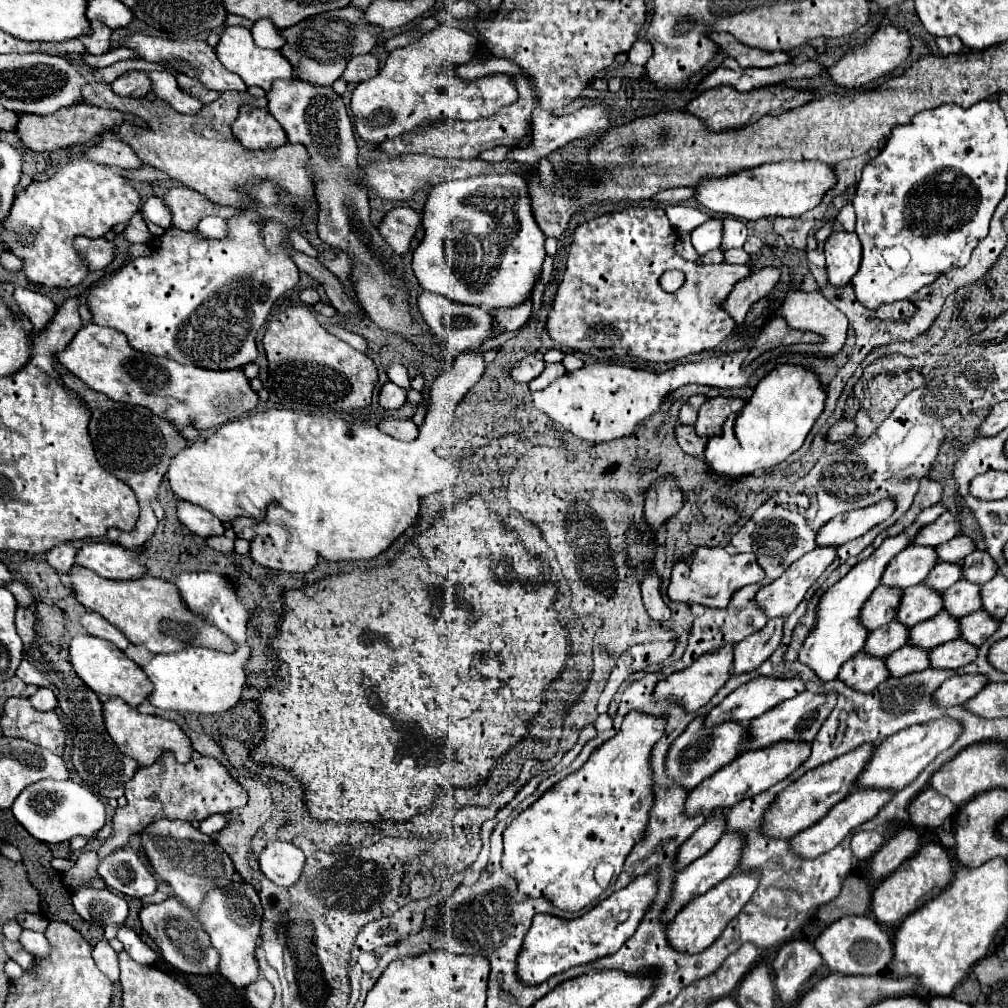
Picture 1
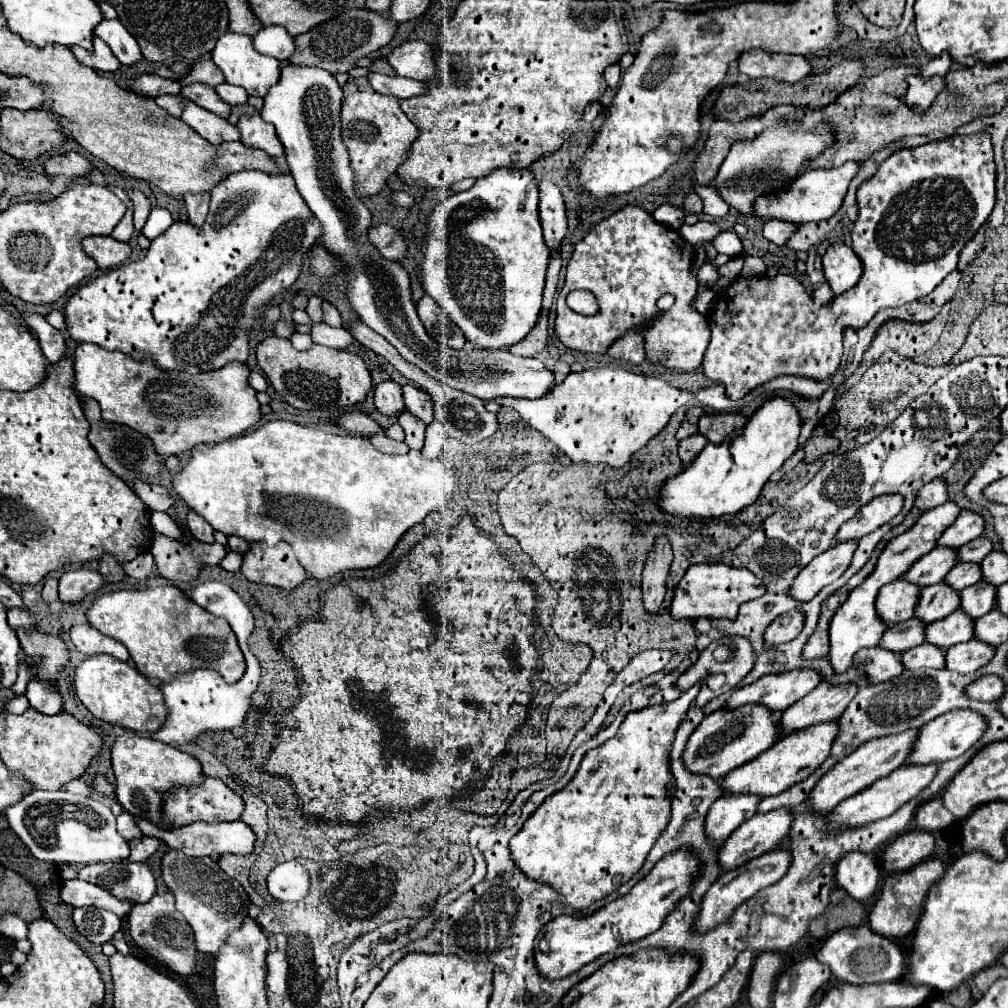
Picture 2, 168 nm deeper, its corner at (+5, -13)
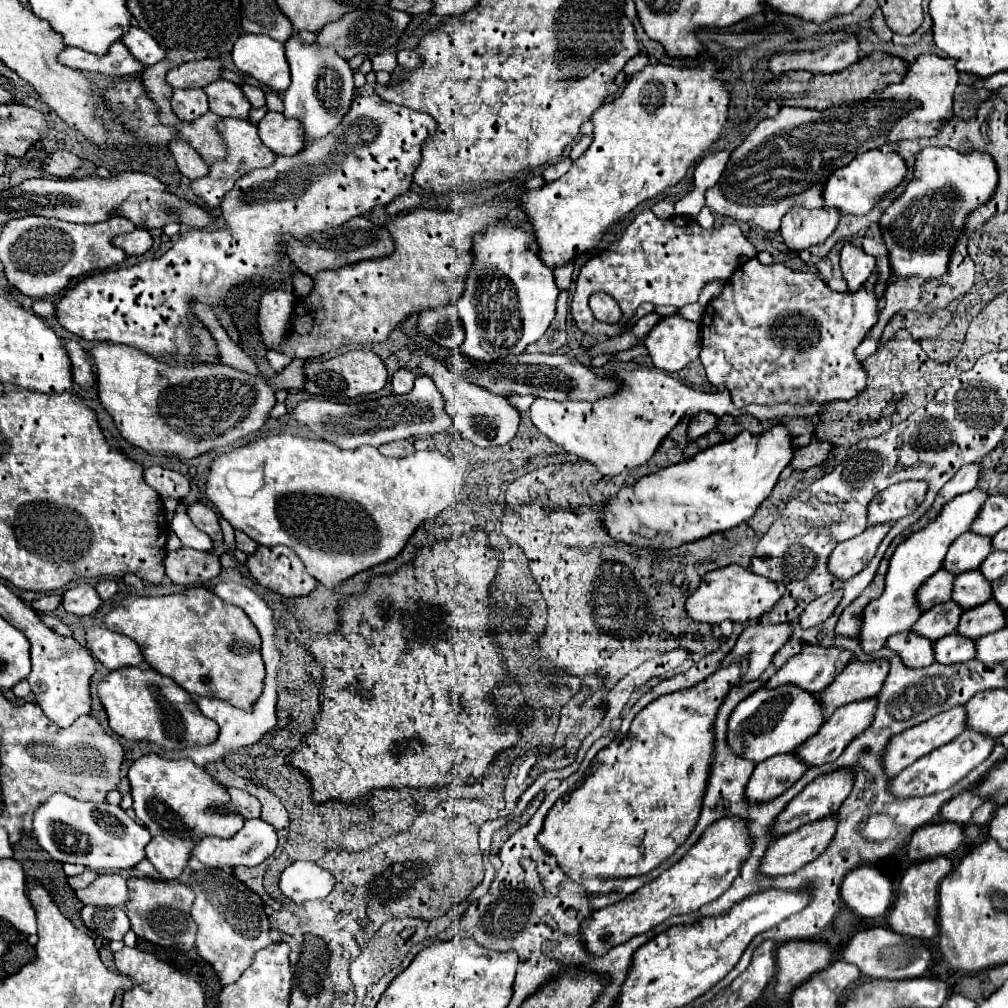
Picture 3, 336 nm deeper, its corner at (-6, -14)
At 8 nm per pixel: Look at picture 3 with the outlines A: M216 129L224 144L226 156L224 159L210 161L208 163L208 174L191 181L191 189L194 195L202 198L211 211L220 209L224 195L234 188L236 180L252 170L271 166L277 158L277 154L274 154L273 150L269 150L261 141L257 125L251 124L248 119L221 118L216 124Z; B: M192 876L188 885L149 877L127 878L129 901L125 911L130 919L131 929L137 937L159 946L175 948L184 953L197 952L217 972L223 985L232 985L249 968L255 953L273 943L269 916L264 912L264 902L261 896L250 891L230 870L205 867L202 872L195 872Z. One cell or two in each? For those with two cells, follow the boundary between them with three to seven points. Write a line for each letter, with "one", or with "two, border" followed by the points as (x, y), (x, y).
A: one
B: two, border (189, 884), (194, 895), (189, 907), (189, 913), (197, 926), (195, 934), (196, 951)

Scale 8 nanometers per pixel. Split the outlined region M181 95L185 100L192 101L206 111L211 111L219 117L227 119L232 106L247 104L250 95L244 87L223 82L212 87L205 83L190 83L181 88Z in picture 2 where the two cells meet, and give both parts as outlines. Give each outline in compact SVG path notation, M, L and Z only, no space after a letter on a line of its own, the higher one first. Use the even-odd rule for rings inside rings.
M200 82L186 84L181 88L181 95L185 100L192 101L199 107L206 109L206 111L211 111L211 113L224 119L227 119L229 113L231 113L232 105L223 101L221 96L214 92L212 85Z
M226 82L215 86L214 92L217 92L223 101L232 106L247 104L248 97L250 97L244 87L238 87L237 85L231 85Z

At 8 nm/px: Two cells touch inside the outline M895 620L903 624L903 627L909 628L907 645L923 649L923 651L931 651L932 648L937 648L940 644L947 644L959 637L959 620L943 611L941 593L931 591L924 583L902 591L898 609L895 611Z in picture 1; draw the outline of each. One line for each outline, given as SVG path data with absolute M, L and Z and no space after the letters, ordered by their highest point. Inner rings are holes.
M921 583L902 591L895 620L905 628L913 628L915 624L929 620L941 611L941 593L931 591L926 584Z
M941 611L929 620L915 624L907 631L907 645L931 651L940 644L947 644L959 637L959 620Z

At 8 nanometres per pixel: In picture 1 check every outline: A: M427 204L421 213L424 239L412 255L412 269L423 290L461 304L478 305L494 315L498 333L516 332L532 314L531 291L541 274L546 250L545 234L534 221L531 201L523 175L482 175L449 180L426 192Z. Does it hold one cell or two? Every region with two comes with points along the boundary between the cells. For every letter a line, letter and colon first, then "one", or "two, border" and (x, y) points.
A: two, border (530, 297), (526, 297), (516, 305), (499, 308), (494, 313)

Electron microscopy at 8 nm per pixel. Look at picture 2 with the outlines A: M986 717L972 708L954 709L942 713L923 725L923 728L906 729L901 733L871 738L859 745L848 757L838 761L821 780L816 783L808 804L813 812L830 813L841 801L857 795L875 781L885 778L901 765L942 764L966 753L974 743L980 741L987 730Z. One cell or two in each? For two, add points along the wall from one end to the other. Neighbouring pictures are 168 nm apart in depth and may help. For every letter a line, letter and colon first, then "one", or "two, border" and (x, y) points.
A: two, border (920, 728), (912, 750), (904, 760), (905, 763)

